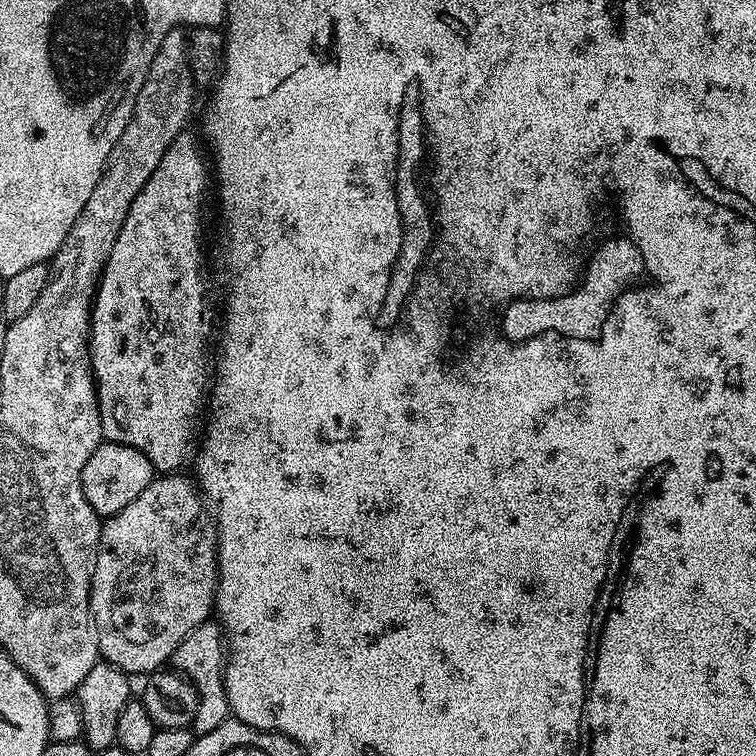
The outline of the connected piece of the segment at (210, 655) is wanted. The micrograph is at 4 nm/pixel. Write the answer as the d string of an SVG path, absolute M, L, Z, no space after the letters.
M205 622L199 624L174 650L170 664L175 671L179 672L185 680L196 687L198 698L198 710L194 728L197 733L203 734L210 730L218 730L222 722L230 719L228 710L228 699L224 693L224 662L226 659L226 637L216 622Z

